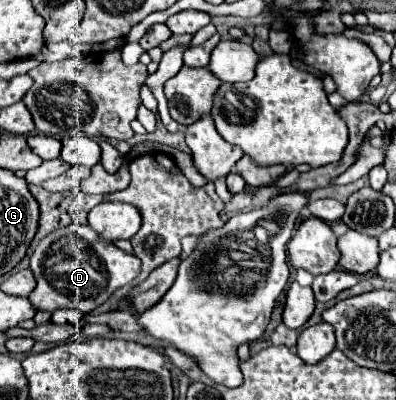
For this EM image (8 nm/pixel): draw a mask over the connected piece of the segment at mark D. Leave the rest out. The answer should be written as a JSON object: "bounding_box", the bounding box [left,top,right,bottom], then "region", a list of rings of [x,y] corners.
{"bounding_box":[30,225,140,315],"region":[[[68,225],[52,231],[38,243],[30,257],[30,269],[38,281],[30,293],[36,309],[56,311],[60,307],[74,307],[86,315],[140,273],[140,259],[124,253],[114,243],[106,243],[90,225]]]}

